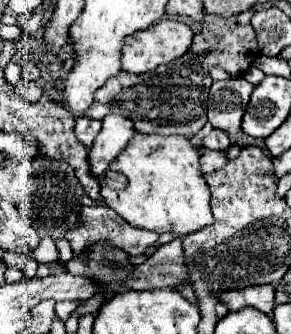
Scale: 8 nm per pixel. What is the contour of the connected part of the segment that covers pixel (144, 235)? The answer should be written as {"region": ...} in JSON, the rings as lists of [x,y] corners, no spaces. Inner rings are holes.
{"region":[[[97,204],[97,206],[81,206],[81,210],[79,210],[79,226],[75,230],[69,230],[65,234],[65,238],[69,240],[69,244],[73,248],[73,254],[79,254],[79,252],[87,254],[87,250],[95,242],[107,242],[107,244],[127,252],[129,256],[141,256],[145,252],[145,248],[151,246],[159,238],[159,234],[135,228],[135,226],[127,224],[119,214],[115,214],[109,206],[99,206]]]}

